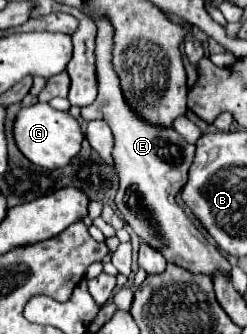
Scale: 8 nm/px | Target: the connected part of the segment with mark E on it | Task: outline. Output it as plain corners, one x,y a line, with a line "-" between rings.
101,18
97,20
97,78
99,78
99,96
93,104
81,108
83,120
101,118
109,124
115,138
115,166
121,178
115,204
123,220
133,228
133,232
149,246
159,250
167,262
183,266
189,272
201,272
211,276
217,270
231,274
231,264
211,246
205,236
195,228
187,218
181,206
177,206
175,196
187,182
187,170
193,162
195,146
187,144
173,128
149,126
133,114
133,110
123,100
119,78
111,66
111,36
113,26

